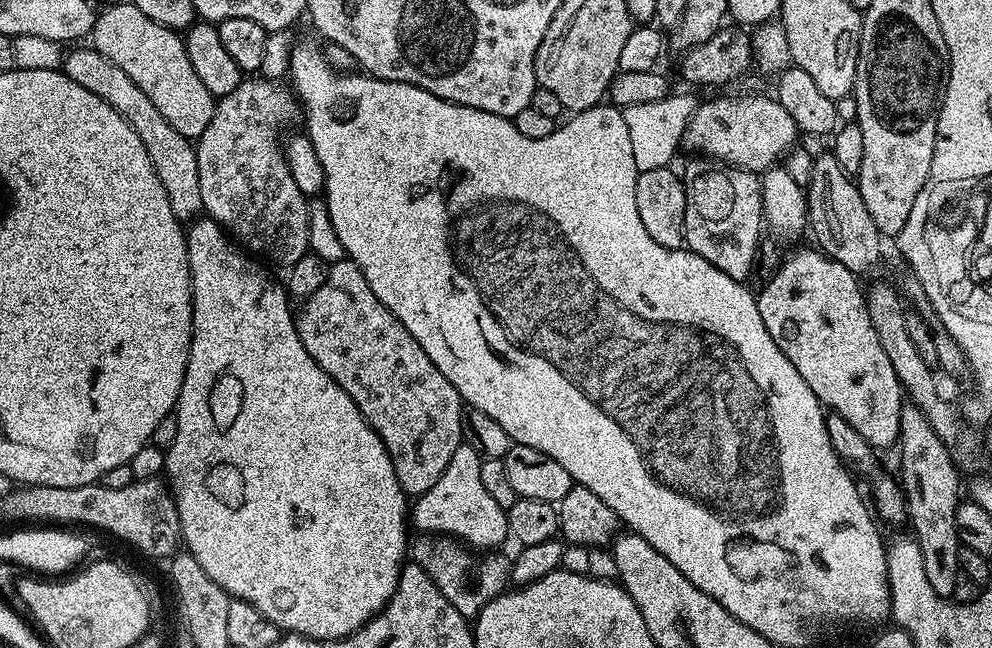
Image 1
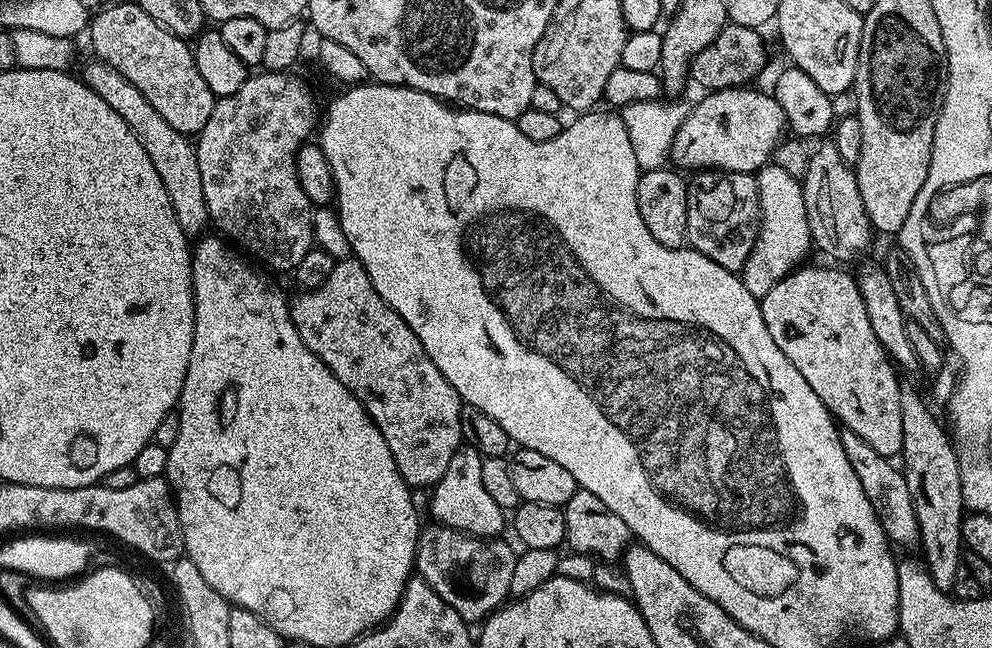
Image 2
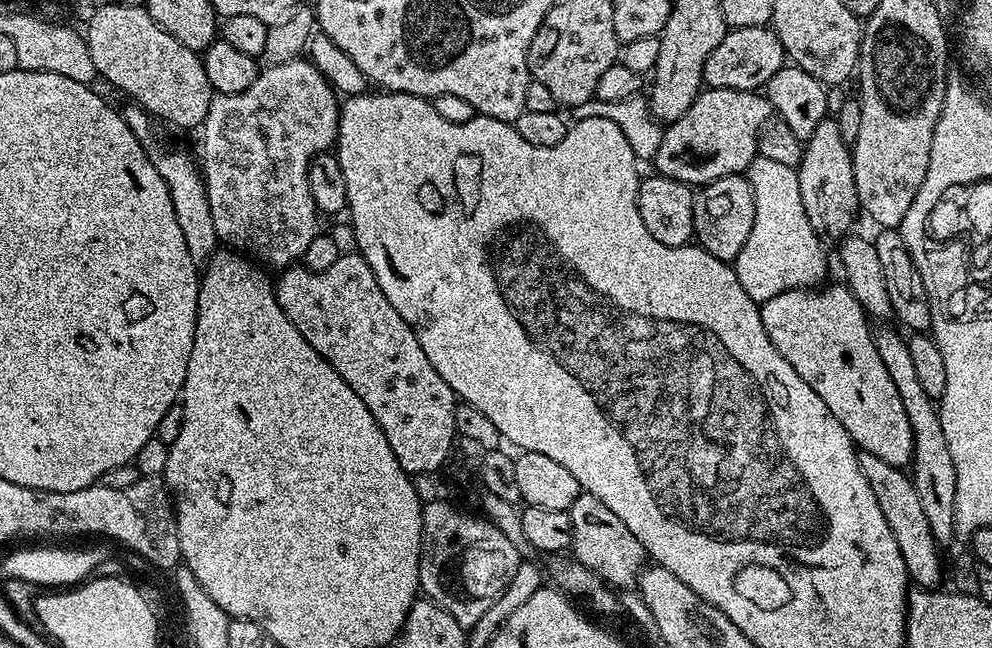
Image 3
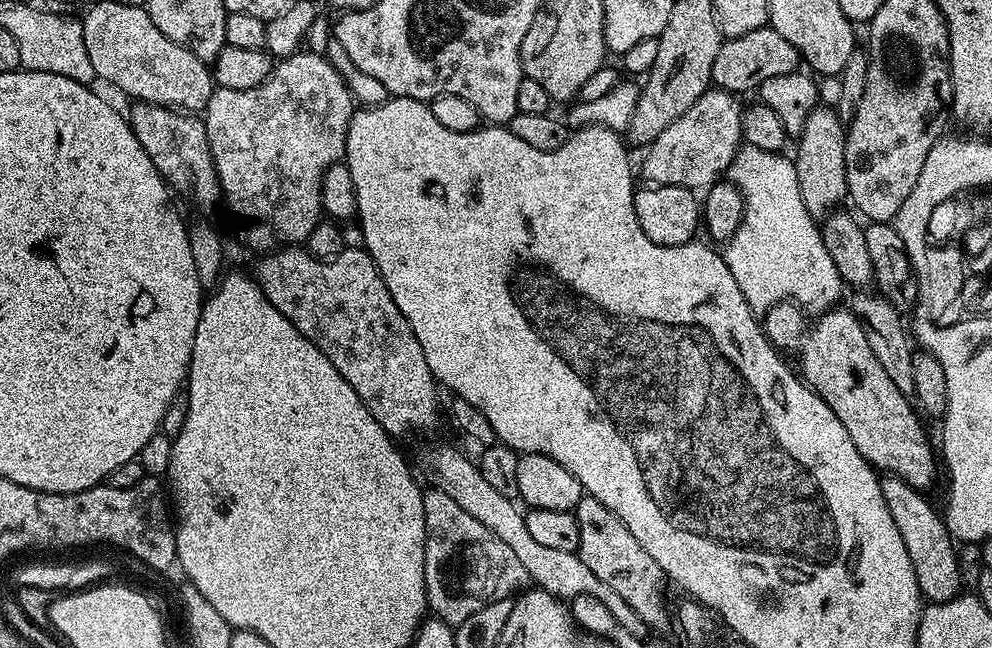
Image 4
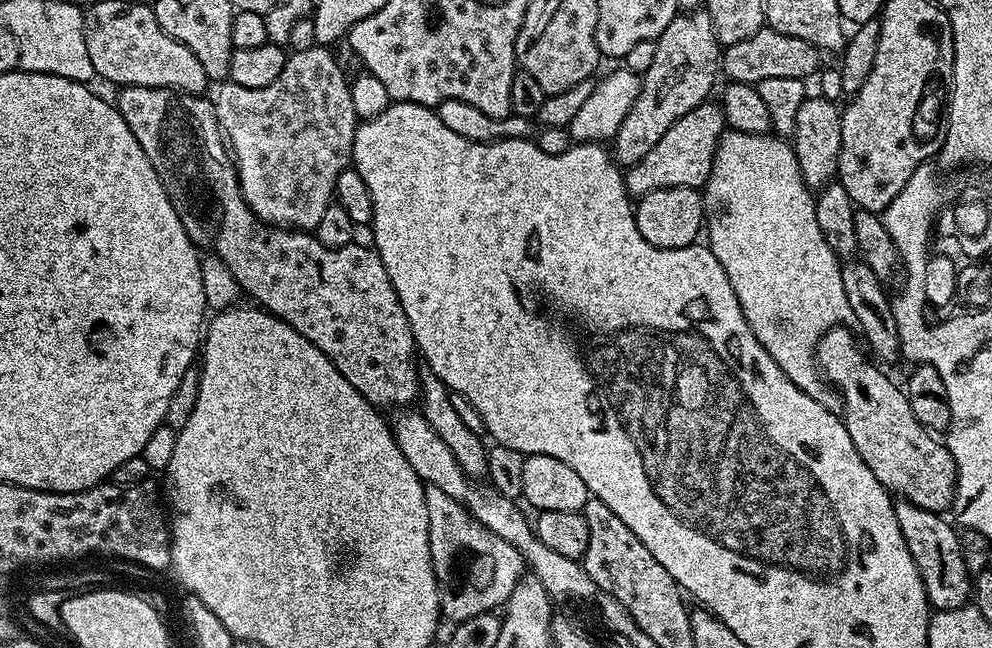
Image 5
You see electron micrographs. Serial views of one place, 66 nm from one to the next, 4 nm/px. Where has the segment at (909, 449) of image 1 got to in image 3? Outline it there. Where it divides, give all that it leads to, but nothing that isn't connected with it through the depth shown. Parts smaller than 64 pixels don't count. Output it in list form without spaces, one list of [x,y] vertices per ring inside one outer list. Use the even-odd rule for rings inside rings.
[[[901,362],[894,370],[894,387],[902,398],[902,406],[906,406],[906,418],[910,418],[914,447],[914,483],[918,490],[918,498],[922,498],[922,508],[926,510],[927,521],[937,541],[945,542],[952,536],[952,528],[956,524],[954,518],[954,490],[956,475],[954,462],[950,462],[950,450],[946,446],[946,434],[942,430],[940,413],[937,405],[929,399],[918,378],[914,375],[914,362]]]

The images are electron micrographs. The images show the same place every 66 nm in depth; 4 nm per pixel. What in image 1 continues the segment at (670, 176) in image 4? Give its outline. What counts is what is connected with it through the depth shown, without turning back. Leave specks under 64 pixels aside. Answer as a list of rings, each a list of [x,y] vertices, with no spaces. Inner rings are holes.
[[[771,95],[720,96],[705,104],[703,101],[693,116],[688,117],[682,148],[697,152],[700,158],[760,174],[773,167],[797,143],[796,136],[794,118]]]

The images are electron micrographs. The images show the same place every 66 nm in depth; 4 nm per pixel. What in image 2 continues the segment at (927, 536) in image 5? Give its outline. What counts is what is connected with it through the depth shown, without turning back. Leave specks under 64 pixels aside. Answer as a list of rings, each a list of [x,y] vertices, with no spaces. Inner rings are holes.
[[[844,428],[840,441],[846,450],[846,458],[850,458],[850,466],[854,466],[858,482],[862,482],[862,490],[866,490],[866,498],[870,498],[876,517],[880,519],[880,525],[884,527],[889,541],[896,546],[901,544],[904,548],[917,547],[920,544],[920,526],[914,508],[914,498],[910,494],[910,486],[903,471],[897,465],[895,468],[892,465],[895,463],[889,457],[878,454],[878,450],[870,446],[870,442],[858,438],[854,430]]]

